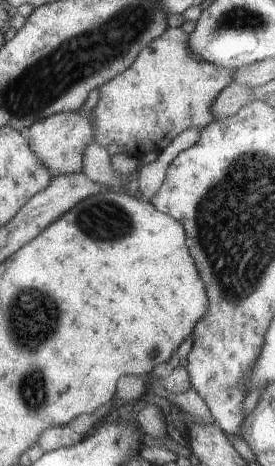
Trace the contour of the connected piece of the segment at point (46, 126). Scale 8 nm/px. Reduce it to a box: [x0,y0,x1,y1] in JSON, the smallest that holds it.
[23,112,94,176]

